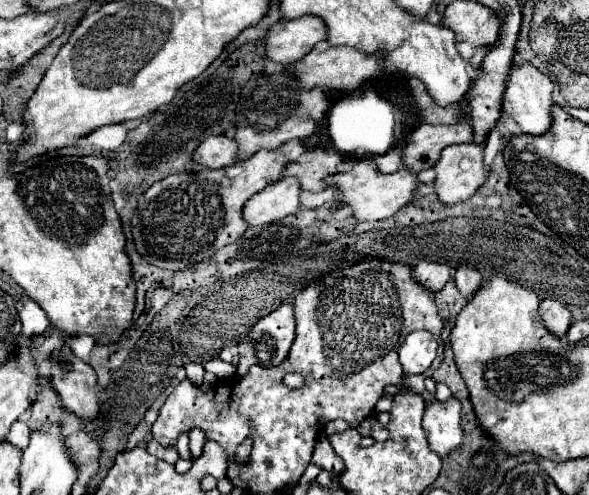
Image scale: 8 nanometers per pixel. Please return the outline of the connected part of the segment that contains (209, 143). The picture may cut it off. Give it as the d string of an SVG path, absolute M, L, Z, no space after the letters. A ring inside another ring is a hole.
M226 135L208 137L192 155L196 163L206 165L208 169L228 167L238 161L238 143L236 139L230 139Z

